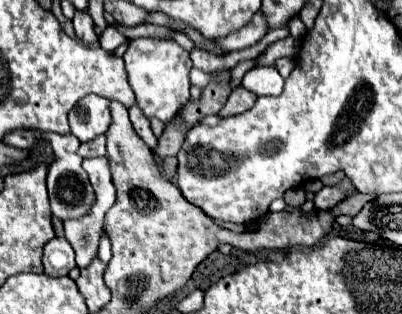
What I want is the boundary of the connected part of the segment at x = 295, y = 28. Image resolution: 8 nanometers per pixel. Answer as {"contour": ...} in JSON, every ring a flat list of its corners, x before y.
{"contour":[[297,16,293,17,289,22,289,33,296,40,301,40,303,34,307,34,307,28,304,24,301,24,301,19]]}

